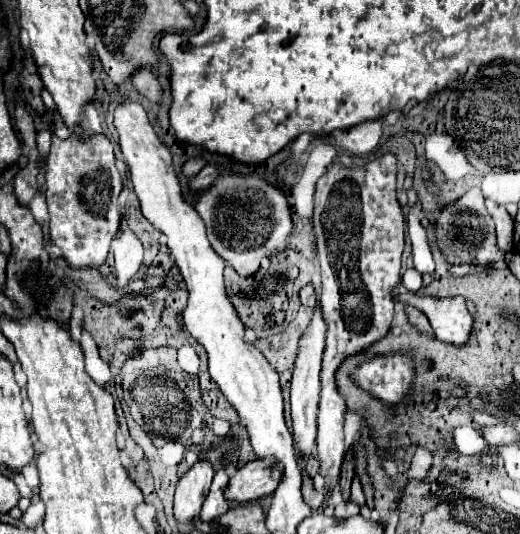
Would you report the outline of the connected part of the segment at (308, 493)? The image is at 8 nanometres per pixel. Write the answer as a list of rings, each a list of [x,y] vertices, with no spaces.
[[[297,455],[297,461],[303,476],[302,497],[312,507],[312,511],[318,513],[320,507],[322,507],[322,503],[324,503],[324,493],[320,493],[320,491],[314,489],[313,480],[305,471],[306,460]]]

